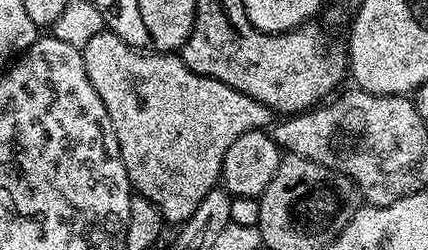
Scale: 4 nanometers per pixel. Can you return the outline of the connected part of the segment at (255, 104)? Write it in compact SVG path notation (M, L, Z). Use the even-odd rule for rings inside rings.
M106 29L90 38L82 53L85 73L89 73L89 81L93 81L97 97L105 101L109 121L113 121L119 156L125 165L132 192L138 198L148 199L157 205L168 224L182 225L193 217L205 195L220 182L225 153L229 153L229 145L233 145L241 133L262 131L276 122L276 112L261 105L261 101L253 101L253 97L213 77L193 73L178 54L136 49Z

